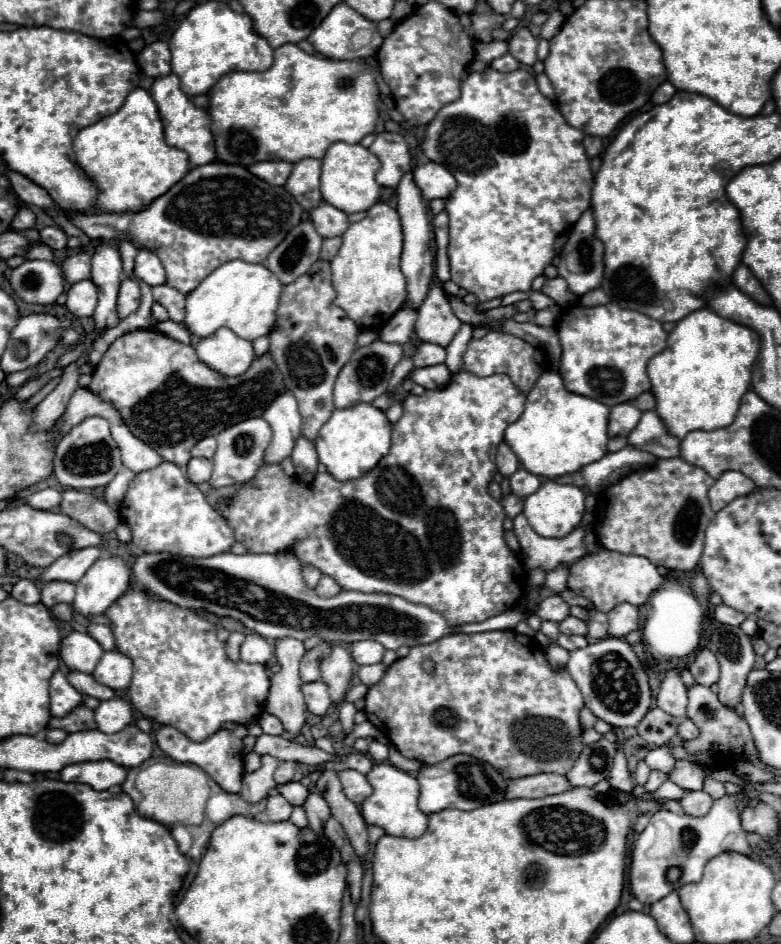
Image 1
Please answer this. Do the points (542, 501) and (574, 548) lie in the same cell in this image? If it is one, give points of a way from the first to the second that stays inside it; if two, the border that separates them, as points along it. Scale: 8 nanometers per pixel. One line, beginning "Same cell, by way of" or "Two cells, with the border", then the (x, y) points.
Two cells, with the border (523, 513), (528, 519), (532, 530), (544, 538), (564, 538), (564, 536), (568, 536), (570, 532), (573, 532), (581, 525)

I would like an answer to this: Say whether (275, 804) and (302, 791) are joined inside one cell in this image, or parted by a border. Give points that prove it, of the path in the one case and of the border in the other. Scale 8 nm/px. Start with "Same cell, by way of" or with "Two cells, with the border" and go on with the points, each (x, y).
Two cells, with the border (274, 790), (277, 791), (278, 794), (281, 794), (290, 804), (292, 804), (293, 807)

